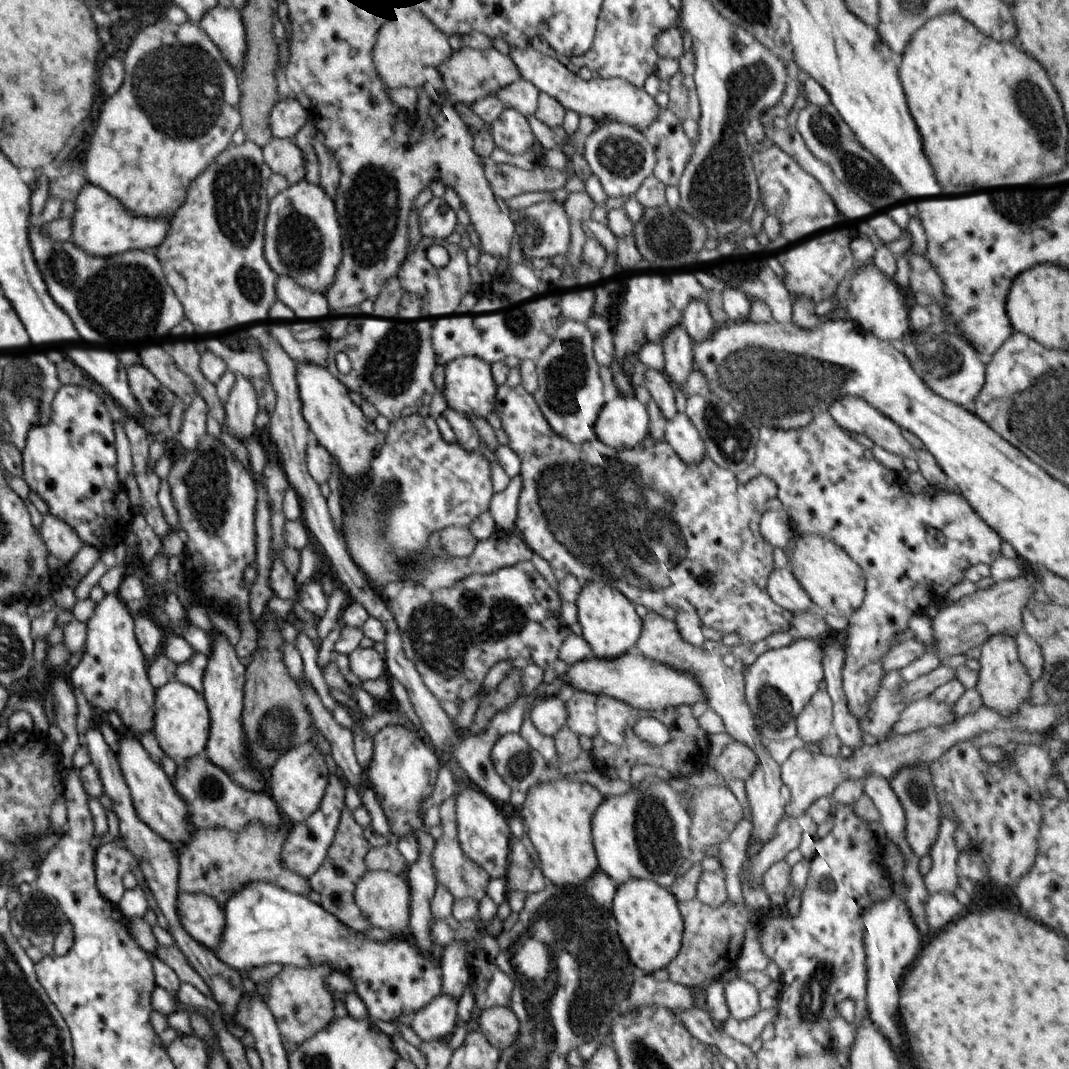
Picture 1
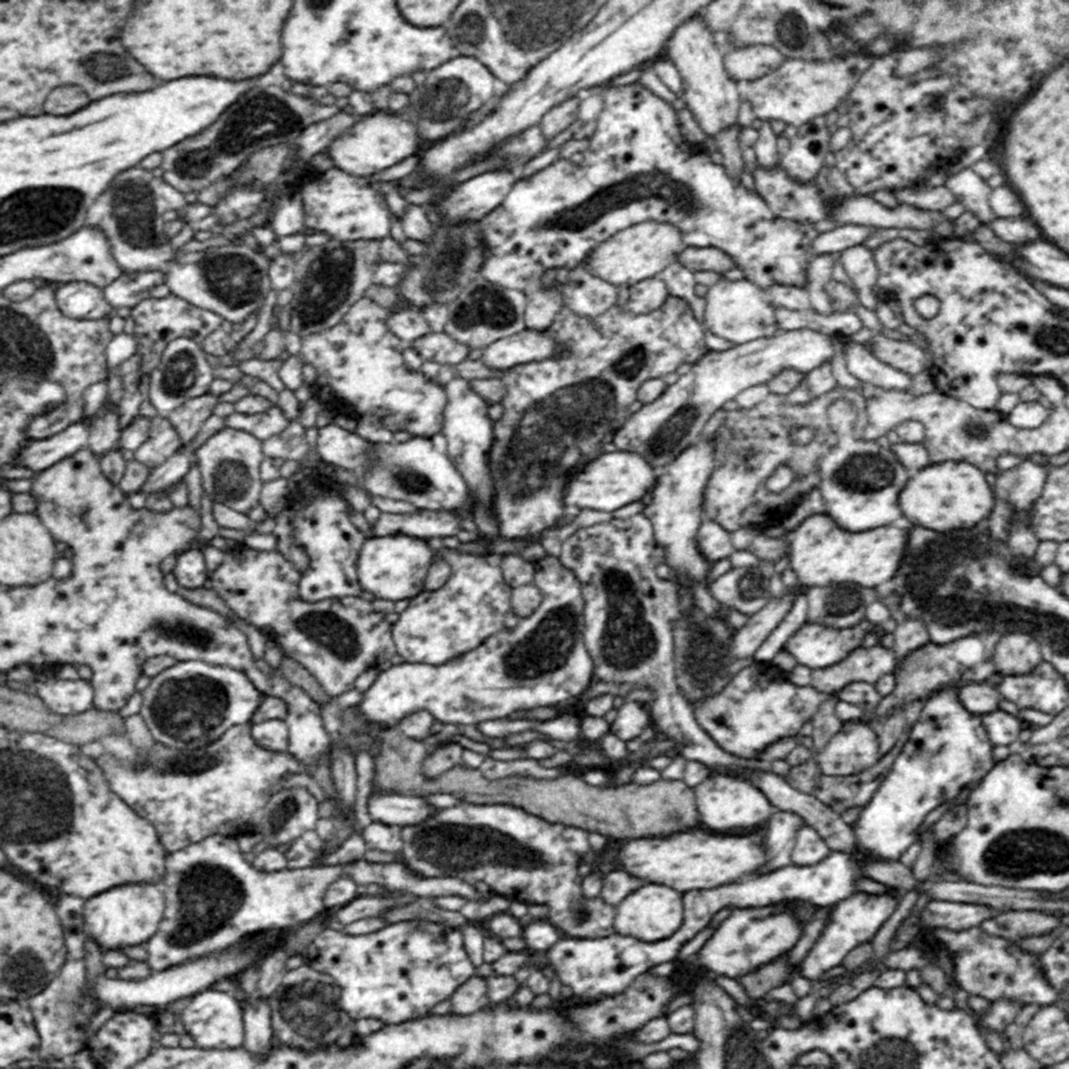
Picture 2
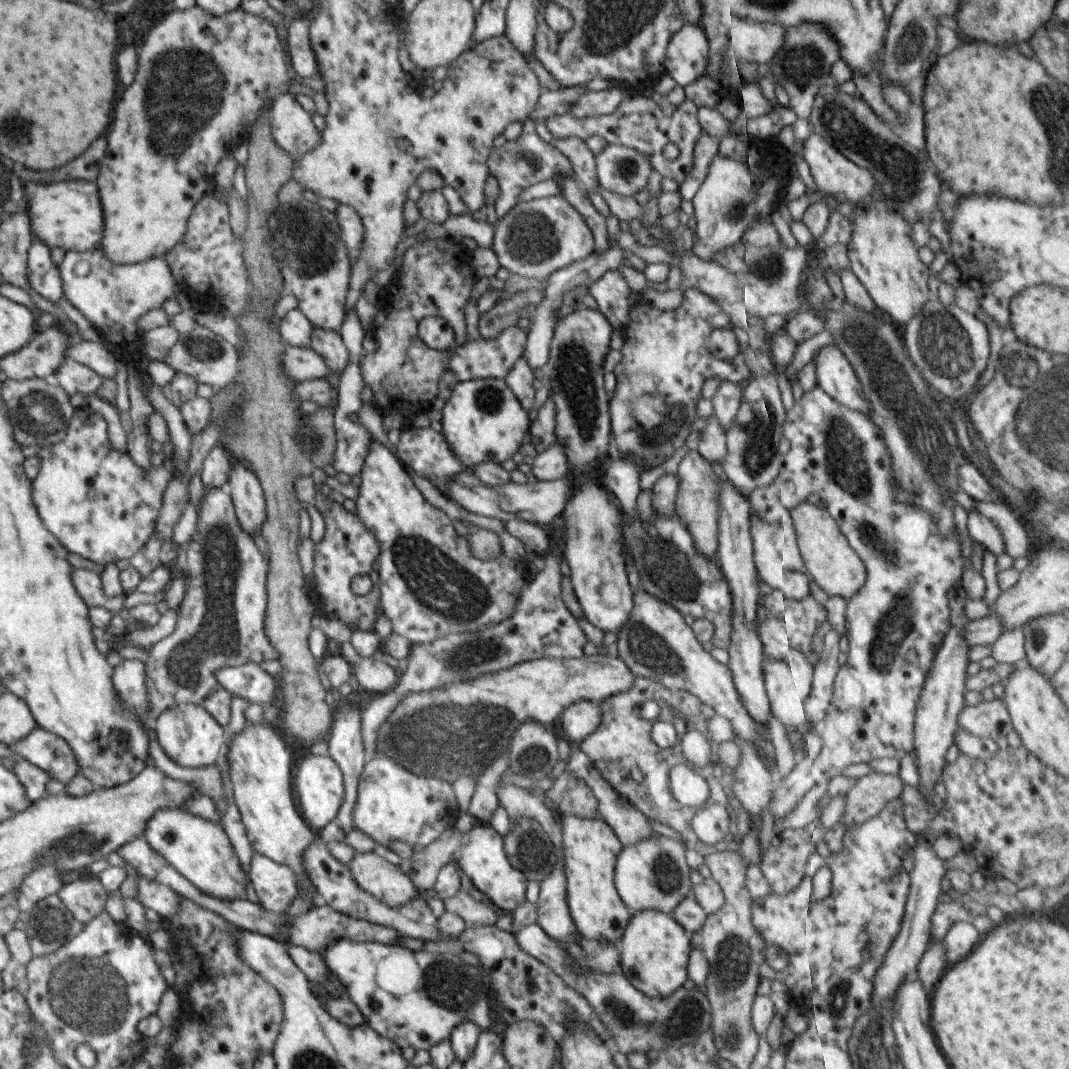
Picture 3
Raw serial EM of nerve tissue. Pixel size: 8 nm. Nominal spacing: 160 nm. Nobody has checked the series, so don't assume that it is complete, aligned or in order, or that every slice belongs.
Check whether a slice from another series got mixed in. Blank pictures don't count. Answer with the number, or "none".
none

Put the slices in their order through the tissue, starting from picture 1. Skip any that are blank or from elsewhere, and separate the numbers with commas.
1, 2, 3

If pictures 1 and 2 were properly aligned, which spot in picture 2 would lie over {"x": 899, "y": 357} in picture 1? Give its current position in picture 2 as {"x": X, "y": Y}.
{"x": 447, "y": 141}

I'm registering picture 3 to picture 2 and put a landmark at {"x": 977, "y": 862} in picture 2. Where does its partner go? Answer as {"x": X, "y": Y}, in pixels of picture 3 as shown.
{"x": 299, "y": 1042}

